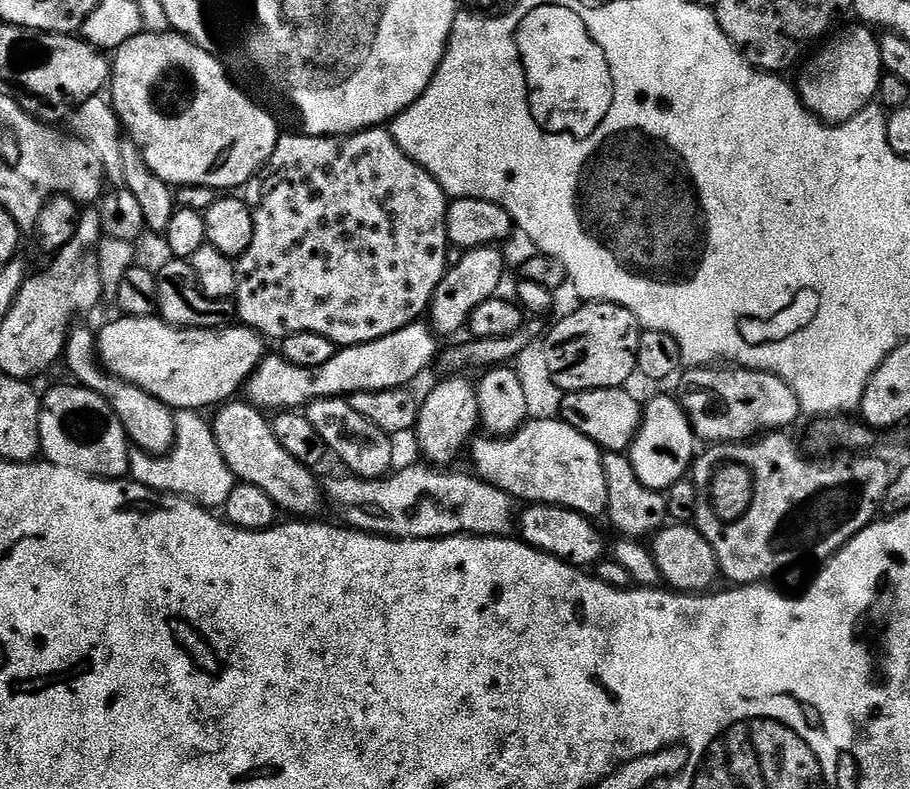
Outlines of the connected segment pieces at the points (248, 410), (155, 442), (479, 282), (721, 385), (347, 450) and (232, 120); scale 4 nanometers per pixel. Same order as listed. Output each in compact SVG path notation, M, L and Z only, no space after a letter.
M248 402L236 403L225 403L215 413L216 420L211 421L212 433L218 450L222 450L226 466L230 466L239 483L266 490L281 513L289 512L292 518L315 517L312 515L322 505L322 488L318 480L316 484L316 476L312 473L315 471L309 465L298 462L298 458L290 458L290 454L282 450L282 442L274 438L269 417L261 409Z
M69 338L64 343L64 355L62 364L68 367L68 372L73 381L82 388L88 388L96 392L114 410L118 422L126 430L129 441L139 451L149 452L151 456L163 456L169 452L176 437L176 419L173 409L166 407L158 398L146 394L138 386L126 382L122 378L113 376L100 362L98 348L95 343L75 344L75 339Z
M496 246L469 248L461 255L464 257L457 264L455 261L445 272L442 282L438 282L434 290L432 302L426 313L430 327L437 337L452 336L459 328L463 329L470 314L478 306L482 306L482 302L486 302L501 291L499 288L504 280L504 256L500 250Z
M696 366L679 377L680 406L688 415L692 431L701 441L708 444L748 442L761 434L791 429L791 424L801 419L798 398L782 378L739 366L728 370L732 372L716 370L712 366Z
M331 396L312 400L302 412L303 416L318 430L325 449L332 452L345 464L347 471L363 480L378 480L387 477L393 471L392 444L393 437L388 433L378 430L374 422L368 421L363 414L356 413L347 398Z
M175 30L167 32L143 31L139 36L130 38L130 42L126 42L116 49L111 57L110 99L112 109L116 112L116 117L120 119L127 139L133 140L142 154L142 158L146 158L146 166L150 166L150 170L154 170L154 174L158 174L158 178L162 178L167 184L182 188L186 186L206 186L217 190L240 190L263 168L264 163L270 158L270 154L274 154L274 146L280 141L282 129L276 125L275 118L266 109L259 108L246 93L239 92L232 85L231 78L233 79L229 69L213 53L202 50L193 40L189 40L187 36L182 36Z

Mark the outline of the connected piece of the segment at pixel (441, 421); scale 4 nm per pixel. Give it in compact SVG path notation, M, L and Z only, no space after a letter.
M448 374L445 375L443 378L445 380L440 380L437 382L436 385L433 386L432 389L429 390L428 392L428 397L423 397L421 406L420 406L420 413L418 414L418 422L416 423L415 429L414 429L414 437L416 436L416 440L418 443L420 443L420 452L425 461L429 465L432 466L448 466L451 464L448 464L451 462L452 459L455 458L456 455L459 454L460 451L463 450L465 451L466 445L469 443L470 438L475 437L477 435L478 429L481 427L480 423L480 411L478 410L478 394L476 393L476 384L473 383L473 381L468 381L467 380L467 375L464 374Z

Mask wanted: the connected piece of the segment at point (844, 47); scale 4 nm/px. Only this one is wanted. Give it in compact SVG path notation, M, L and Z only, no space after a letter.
M856 28L837 40L831 40L799 69L798 83L800 101L813 116L829 126L844 124L873 103L880 90L880 78L885 75L877 33L872 33L868 28Z

